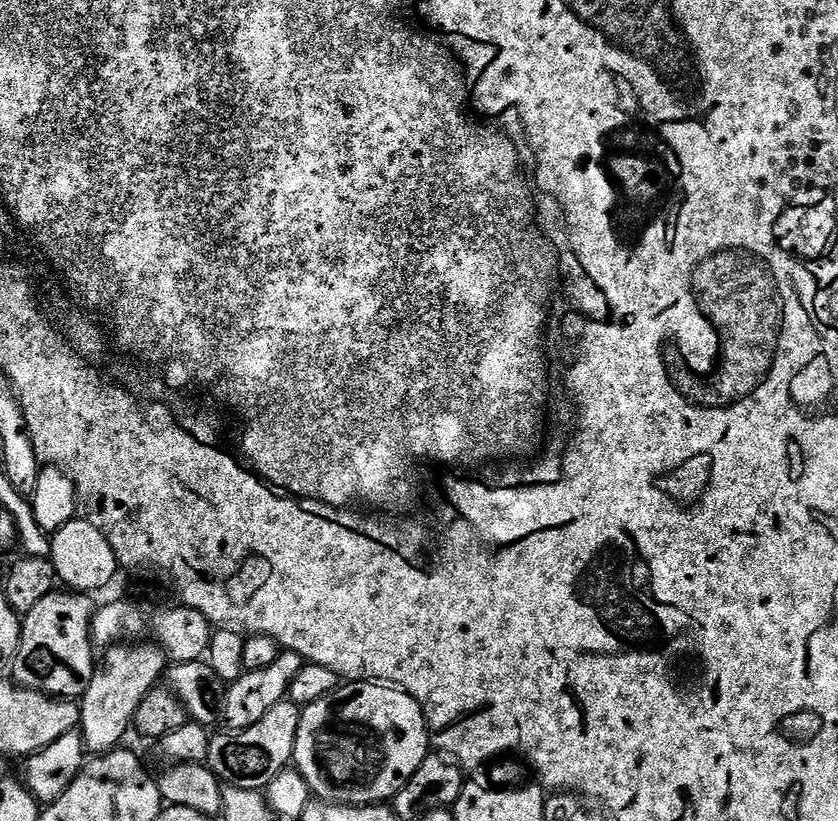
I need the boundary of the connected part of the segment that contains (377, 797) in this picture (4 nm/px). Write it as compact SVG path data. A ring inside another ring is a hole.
M348 682L331 696L303 705L300 713L294 766L317 800L383 805L404 789L429 755L428 722L420 703L403 688L384 682Z

